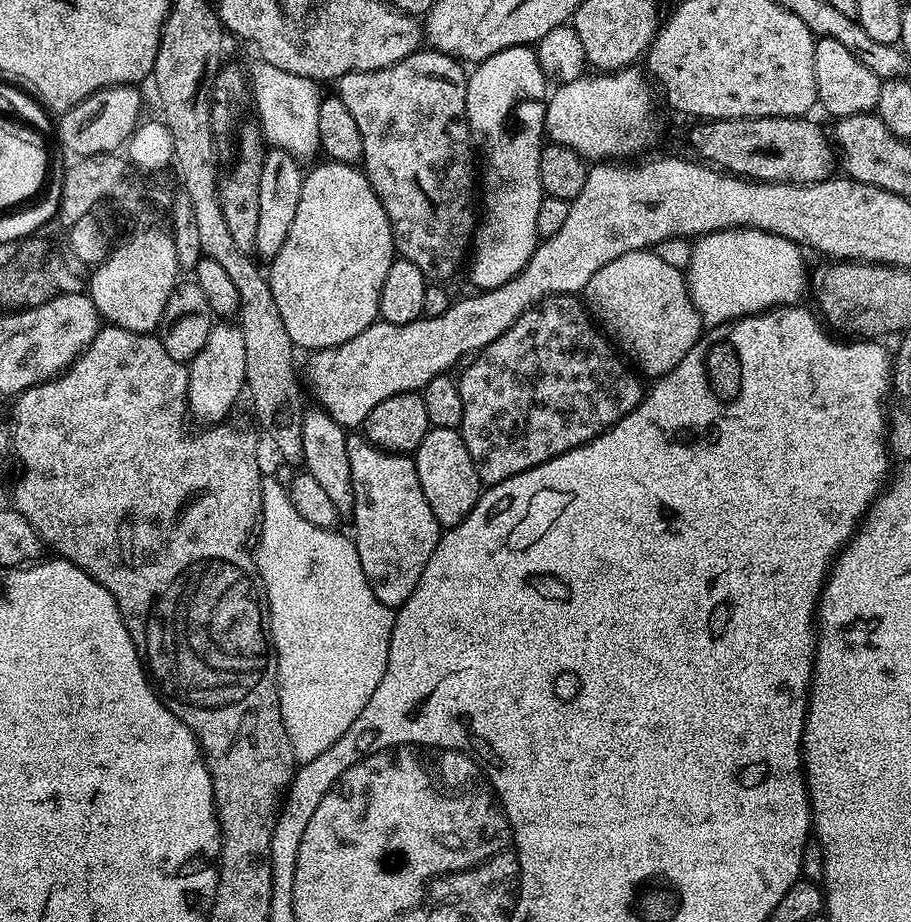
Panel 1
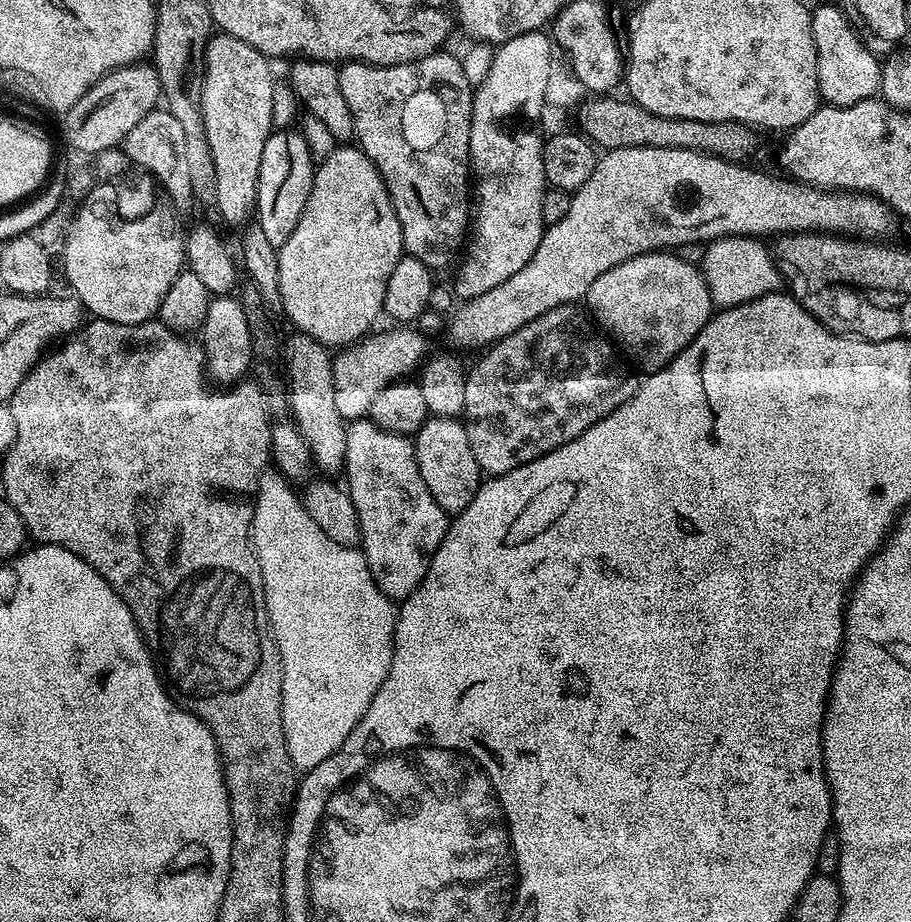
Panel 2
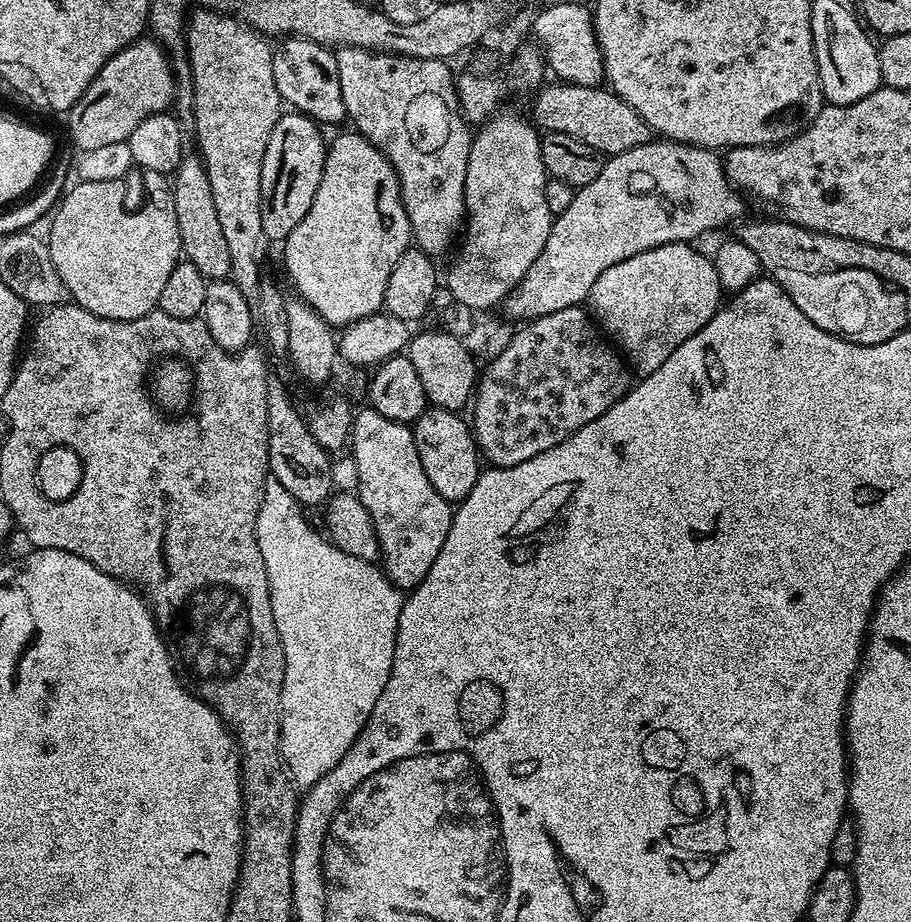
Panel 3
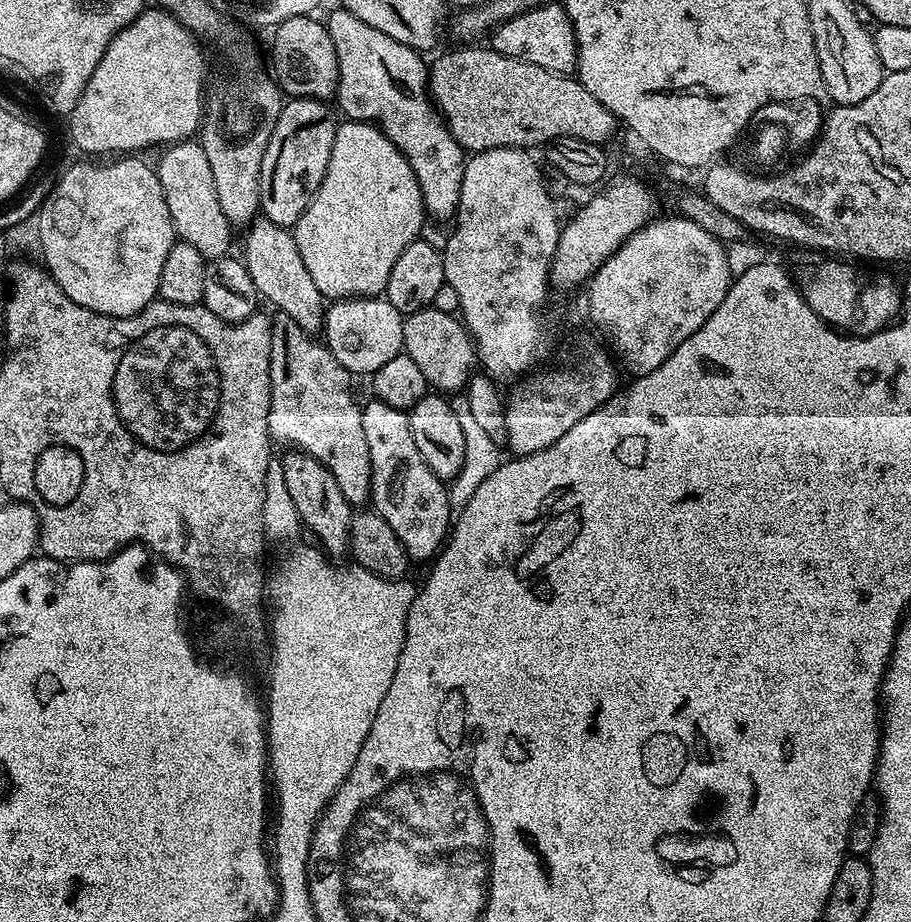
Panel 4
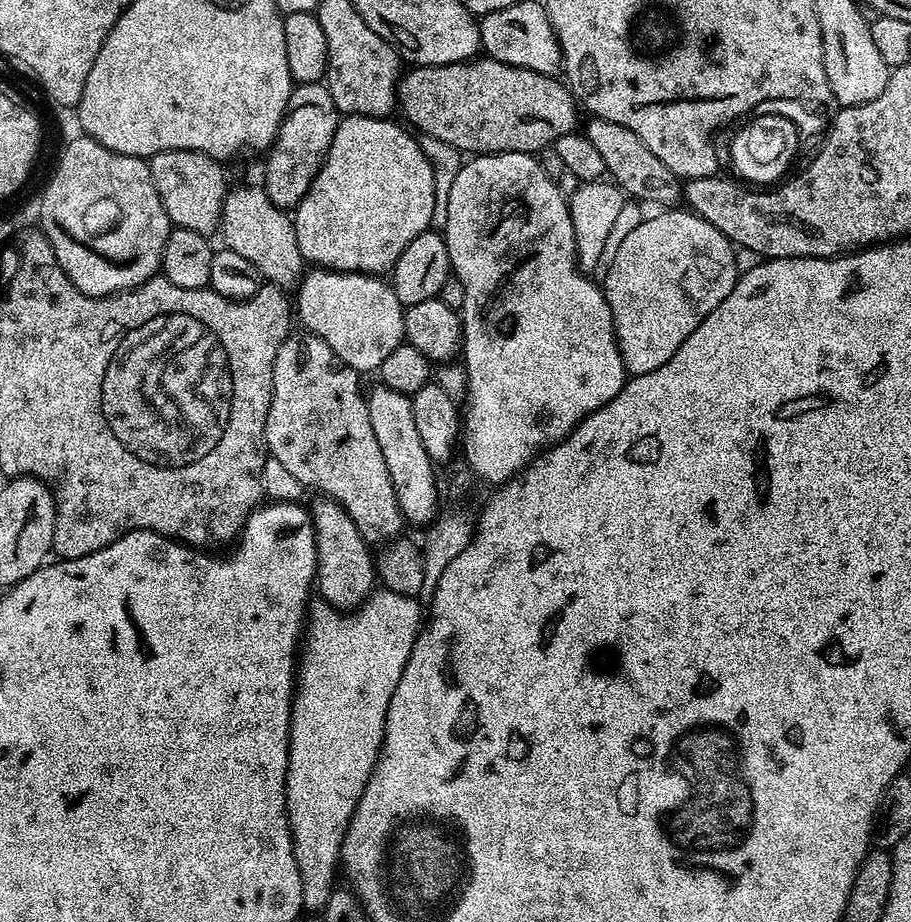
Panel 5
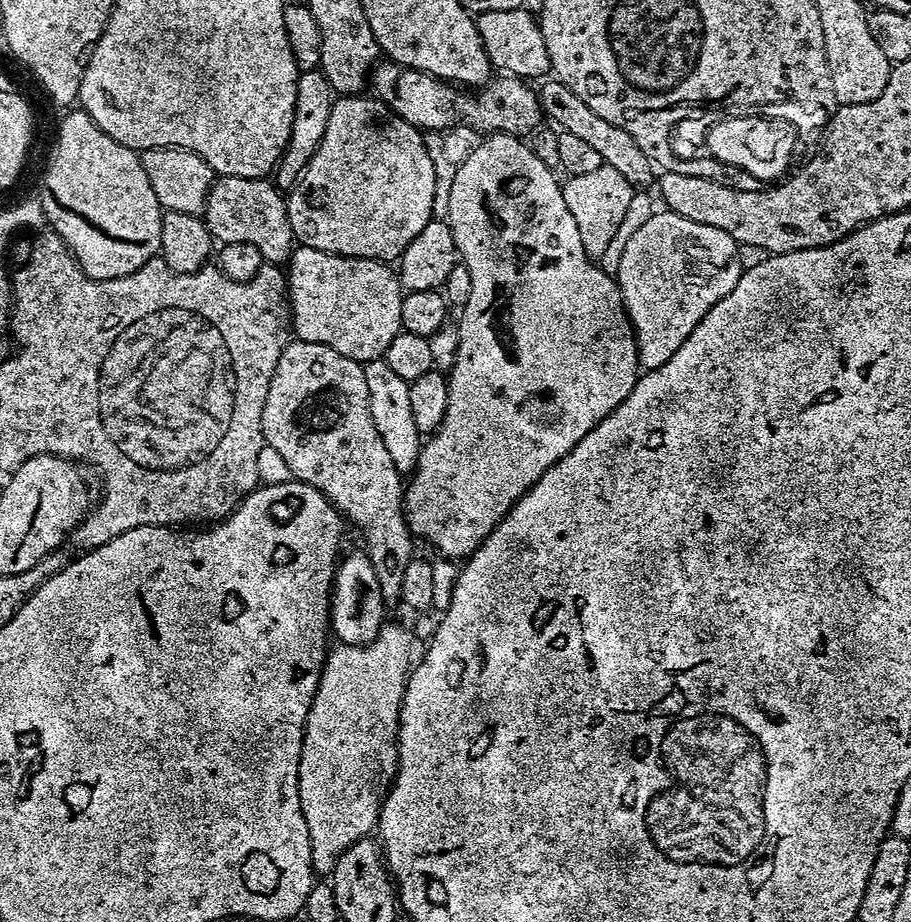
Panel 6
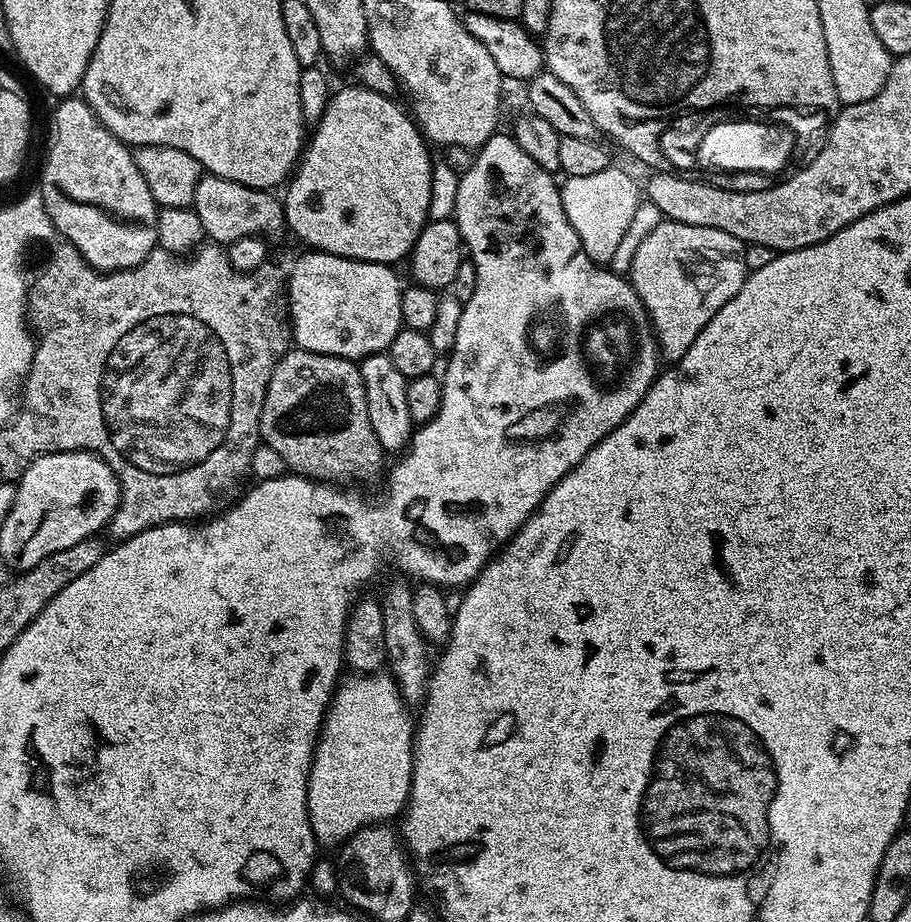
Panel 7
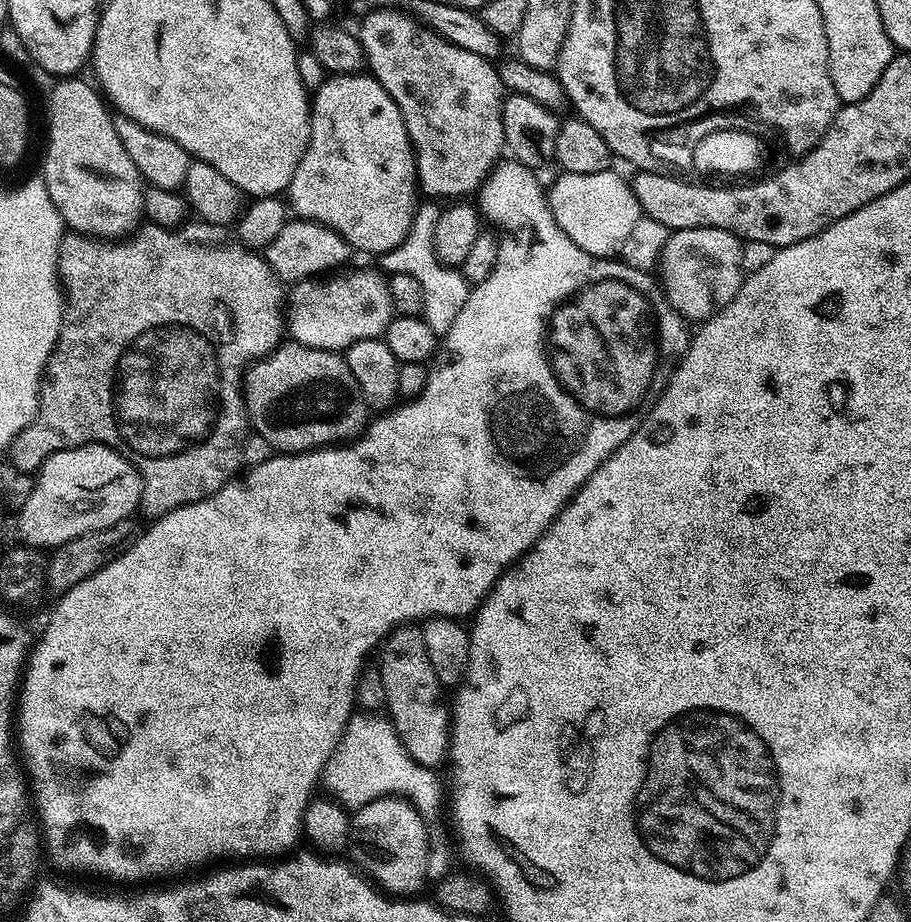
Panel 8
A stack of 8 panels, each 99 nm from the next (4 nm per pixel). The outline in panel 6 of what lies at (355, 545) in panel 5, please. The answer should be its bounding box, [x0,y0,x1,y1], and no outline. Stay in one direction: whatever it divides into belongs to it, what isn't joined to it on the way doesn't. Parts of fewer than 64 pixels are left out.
[330,551,386,644]

